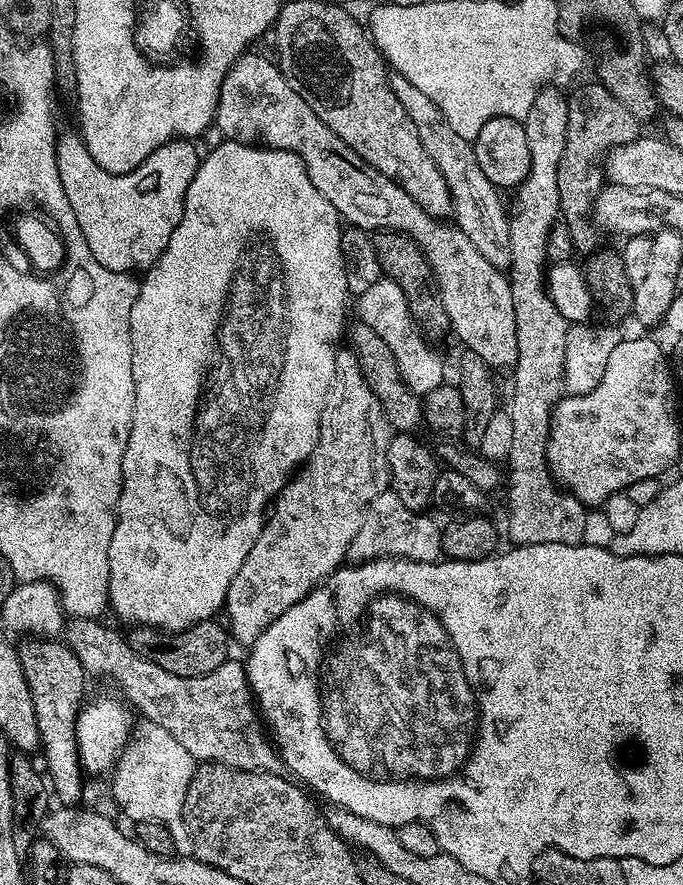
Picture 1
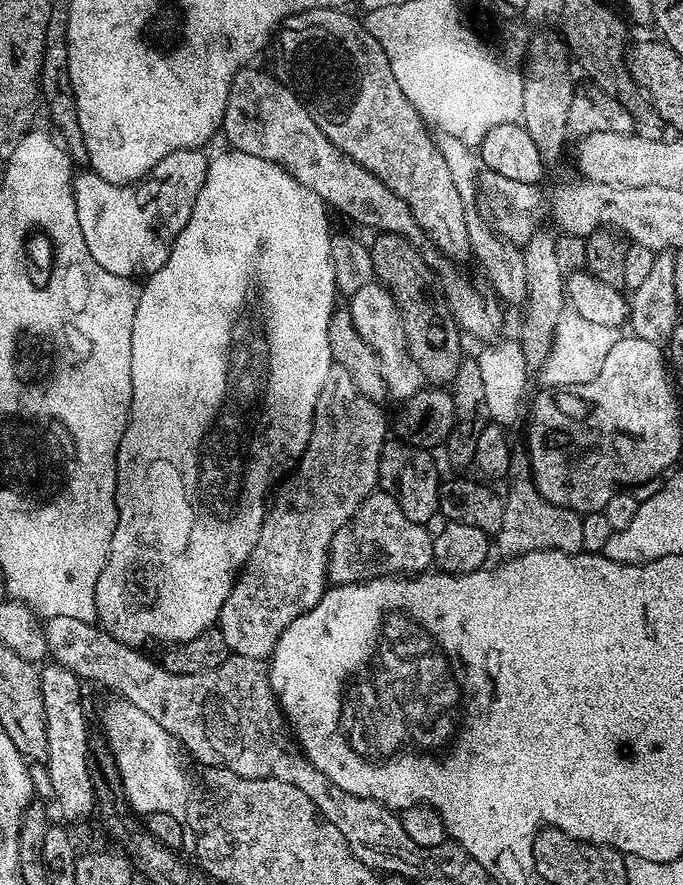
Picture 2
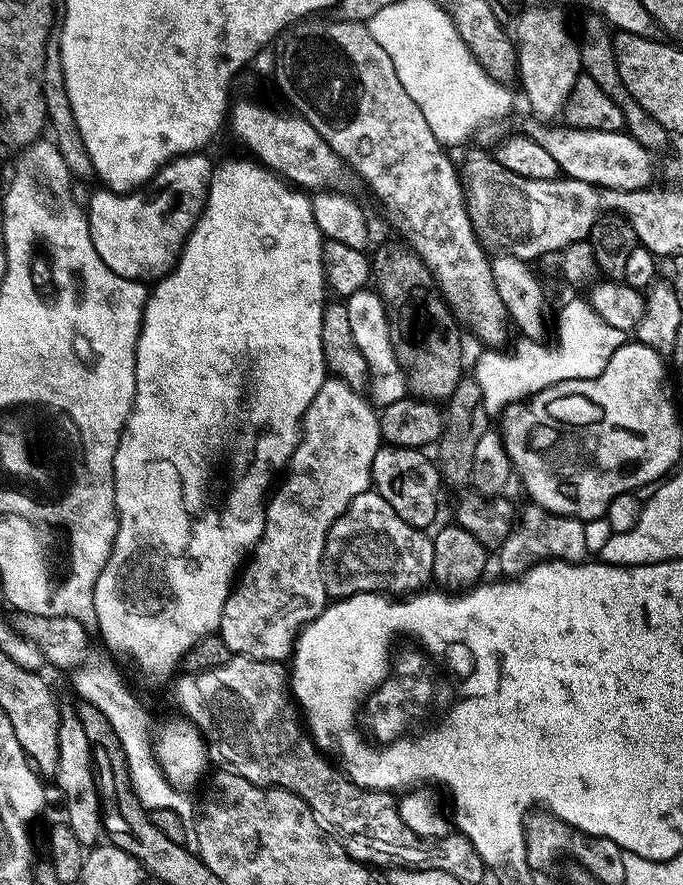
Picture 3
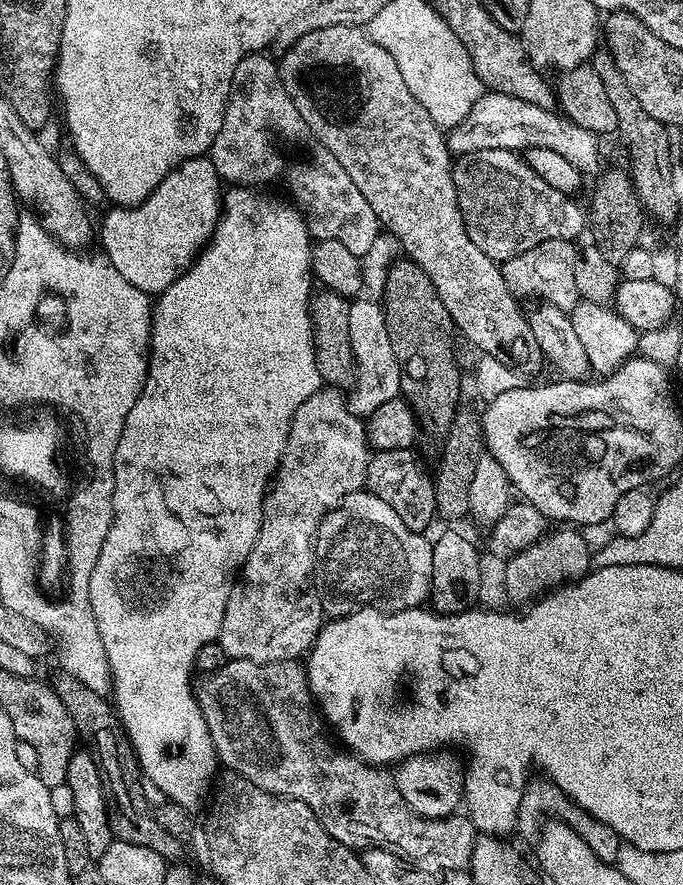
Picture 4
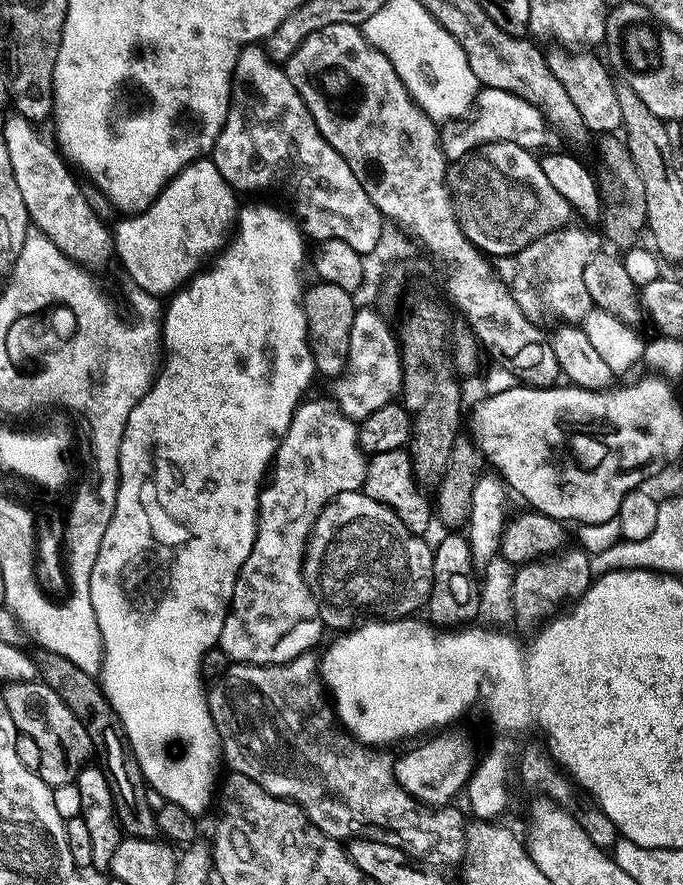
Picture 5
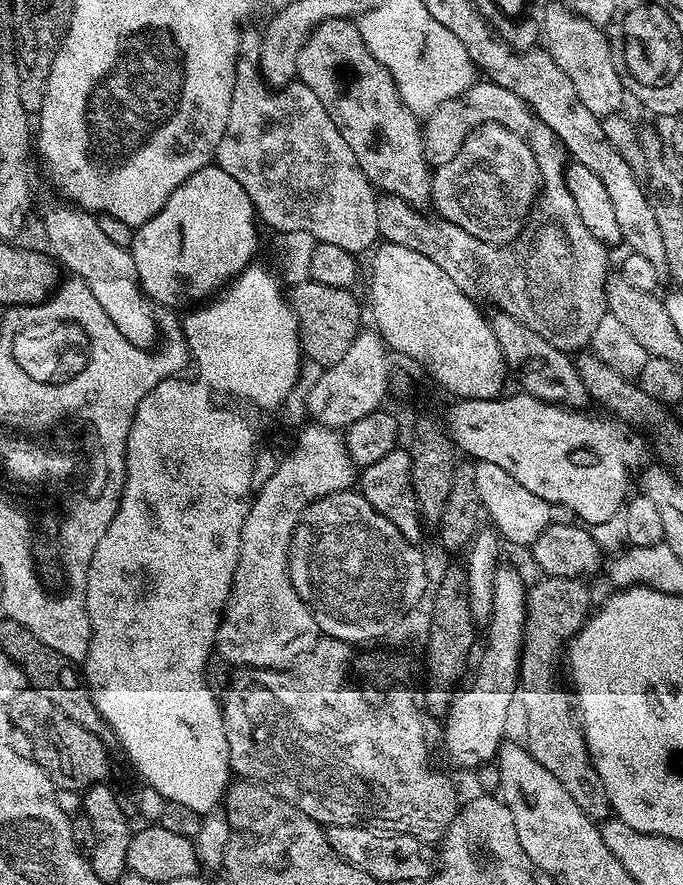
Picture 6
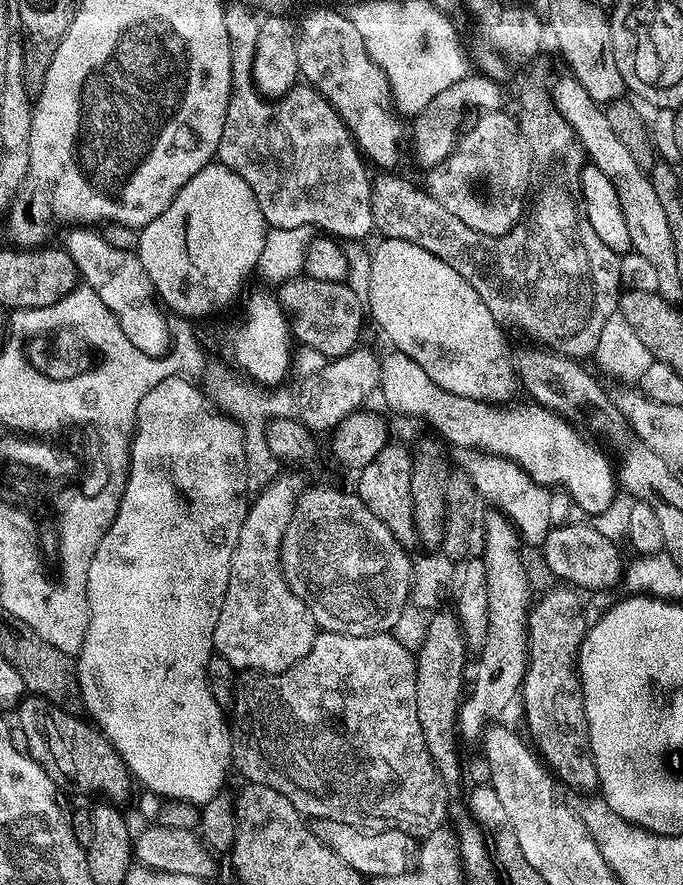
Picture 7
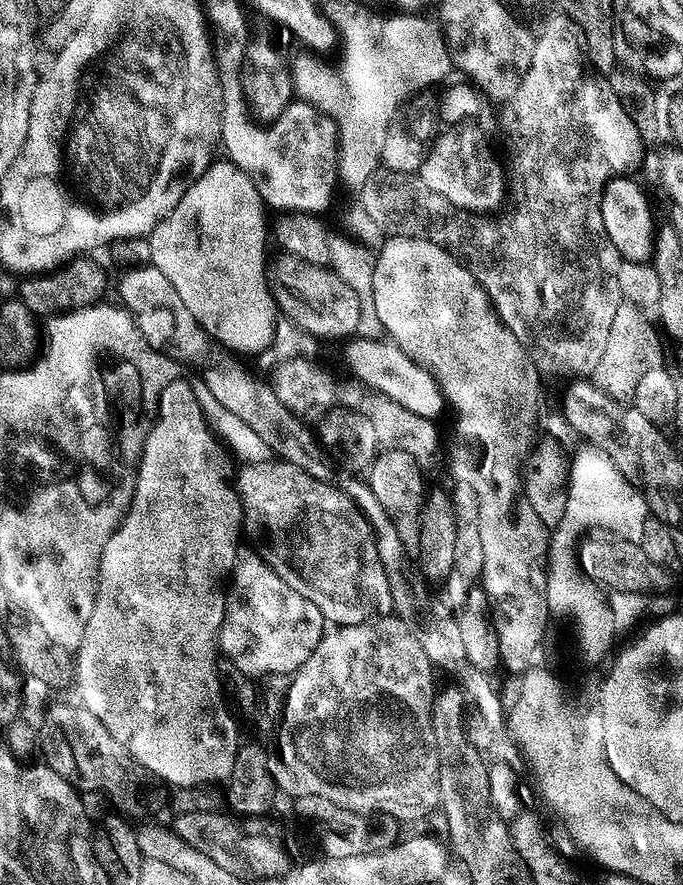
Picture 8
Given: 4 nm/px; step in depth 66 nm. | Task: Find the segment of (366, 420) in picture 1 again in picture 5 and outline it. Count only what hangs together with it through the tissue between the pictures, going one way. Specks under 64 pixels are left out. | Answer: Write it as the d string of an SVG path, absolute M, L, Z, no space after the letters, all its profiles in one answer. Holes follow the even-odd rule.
M311 398L301 403L292 416L288 432L280 440L270 479L263 485L256 511L254 546L250 550L250 558L242 562L242 570L234 586L232 607L224 620L218 645L228 655L229 661L237 664L288 664L304 652L313 651L320 635L326 632L326 625L320 617L320 604L304 581L305 544L311 535L312 523L322 509L338 494L361 491L368 469L365 453L360 451L357 421L343 416L339 408L328 404Z

